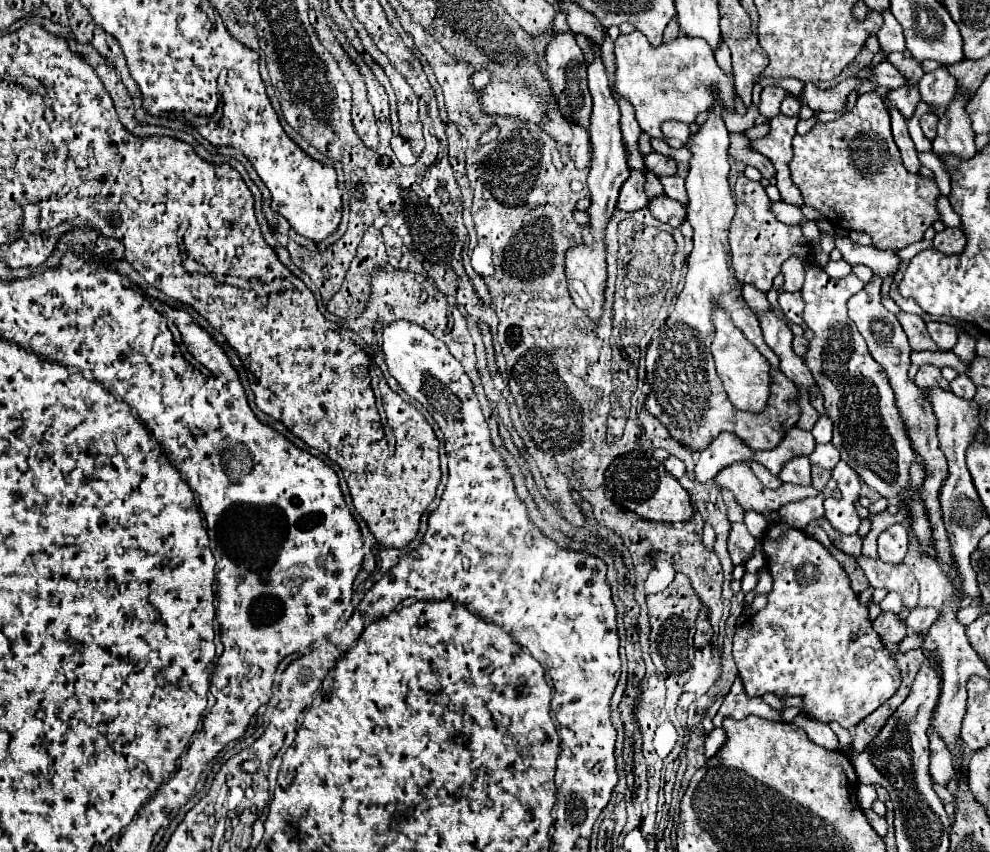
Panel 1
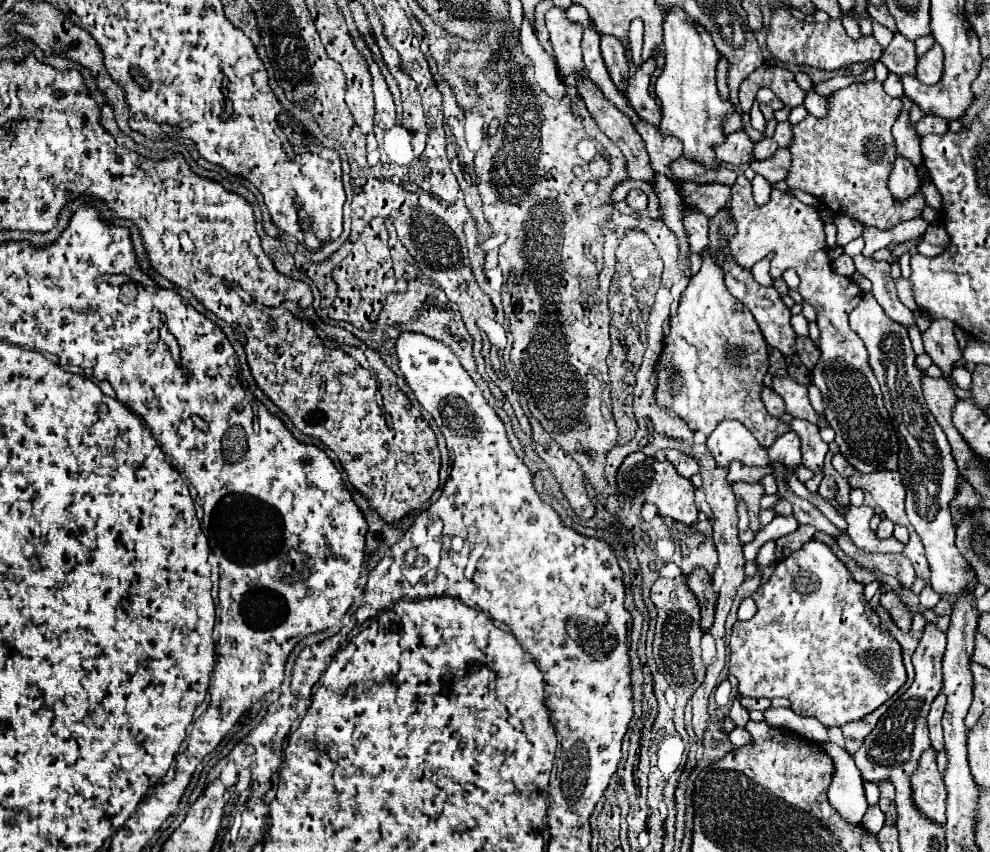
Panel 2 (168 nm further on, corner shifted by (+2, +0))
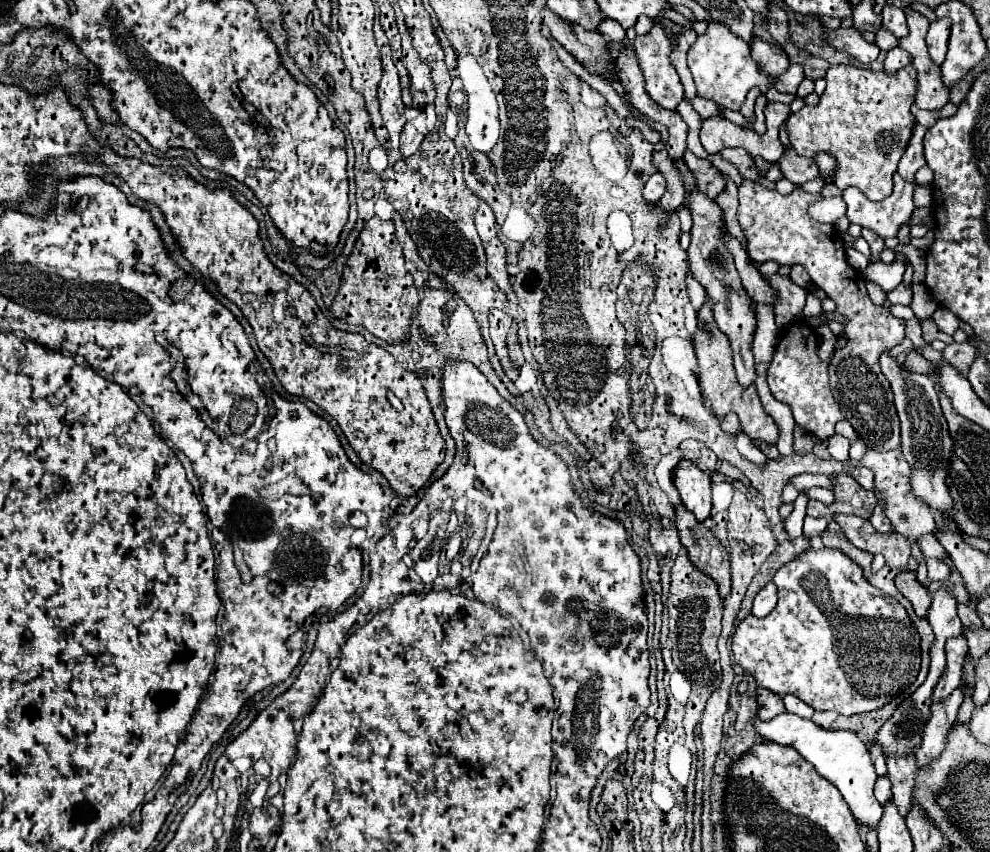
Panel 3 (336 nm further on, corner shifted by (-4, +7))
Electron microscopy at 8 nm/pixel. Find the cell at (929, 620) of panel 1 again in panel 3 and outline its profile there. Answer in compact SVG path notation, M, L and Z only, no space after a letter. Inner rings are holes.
M928 558L926 564L928 564L930 582L944 582L950 576L950 570L948 570L948 566L944 562L940 562L936 558Z

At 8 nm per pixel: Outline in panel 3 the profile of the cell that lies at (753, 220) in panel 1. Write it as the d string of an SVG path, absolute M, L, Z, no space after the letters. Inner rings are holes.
M744 180L738 186L738 194L738 222L746 236L750 258L754 262L772 260L778 266L802 264L812 282L834 300L836 314L846 318L842 322L842 336L846 338L846 344L834 352L828 366L832 396L842 414L870 450L886 452L898 448L900 420L894 408L890 382L880 372L878 354L904 340L904 320L894 318L888 304L874 306L870 302L864 276L846 262L840 232L832 224L822 224L808 214L808 208L822 198L820 194L810 194L796 186L788 196L782 196L776 190L768 190L752 180Z

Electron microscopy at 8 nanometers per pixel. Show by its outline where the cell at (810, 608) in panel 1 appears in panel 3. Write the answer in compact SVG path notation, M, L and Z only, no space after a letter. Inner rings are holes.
M810 548L810 550L804 550L794 560L790 560L788 564L784 564L774 574L772 582L778 588L778 604L776 604L776 608L768 616L764 616L764 618L746 616L738 624L738 628L736 628L734 636L732 636L732 652L734 652L736 662L746 672L750 672L754 676L754 680L756 680L756 684L760 688L772 690L774 694L780 694L780 696L794 694L802 702L806 702L808 706L812 706L814 710L834 710L834 712L838 712L842 716L854 716L854 714L860 714L860 712L872 712L872 710L882 708L884 704L888 704L892 698L896 698L902 690L906 690L916 680L916 674L920 670L920 636L918 636L916 628L912 626L906 610L894 598L884 596L868 580L864 580L862 568L856 562L852 562L842 550L836 550L836 548L818 548L818 550Z

